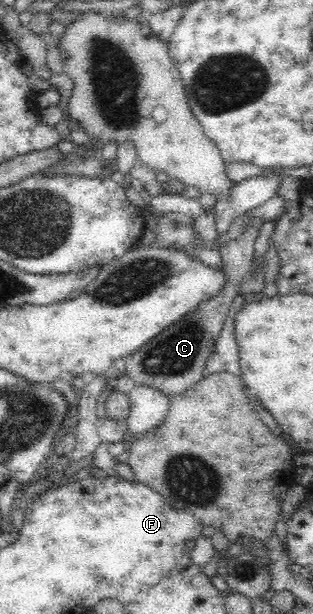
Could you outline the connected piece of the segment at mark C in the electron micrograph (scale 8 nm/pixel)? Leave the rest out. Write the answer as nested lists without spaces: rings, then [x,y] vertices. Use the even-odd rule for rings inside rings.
[[[250,218],[249,227],[240,238],[227,242],[225,246],[217,247],[221,252],[220,268],[224,273],[224,286],[220,288],[220,292],[196,304],[196,308],[192,308],[192,312],[188,312],[188,315],[180,316],[180,320],[168,325],[168,328],[152,337],[152,340],[138,348],[136,352],[125,357],[123,374],[128,375],[137,385],[148,386],[170,398],[184,394],[188,388],[192,388],[205,377],[206,362],[215,352],[216,342],[222,334],[232,301],[238,295],[241,280],[252,268],[253,244],[262,224],[262,220]]]

